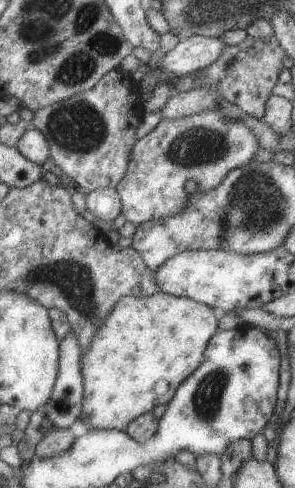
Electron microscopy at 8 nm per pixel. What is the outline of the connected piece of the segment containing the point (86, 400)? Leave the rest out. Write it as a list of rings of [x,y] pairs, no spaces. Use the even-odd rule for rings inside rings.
[[[159,291],[144,297],[121,297],[95,331],[85,353],[80,356],[83,401],[79,420],[87,429],[125,432],[128,422],[159,405],[167,404],[177,387],[201,365],[207,341],[219,331],[218,318],[219,313],[203,303]]]

